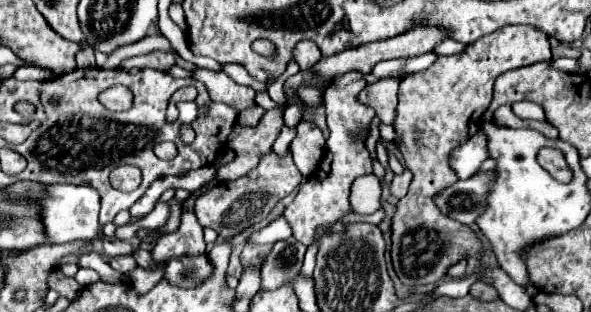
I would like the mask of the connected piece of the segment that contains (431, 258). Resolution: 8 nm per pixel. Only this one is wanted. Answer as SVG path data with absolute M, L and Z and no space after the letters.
M508 25L480 37L462 53L440 55L428 69L400 79L400 103L394 127L398 133L398 147L414 179L406 197L398 201L392 217L390 257L396 275L404 285L436 285L444 279L450 265L468 255L478 255L480 241L476 233L470 227L440 215L432 203L432 195L456 181L456 175L448 165L450 153L476 133L476 119L480 119L492 101L496 77L510 69L550 59L550 43L542 31Z

